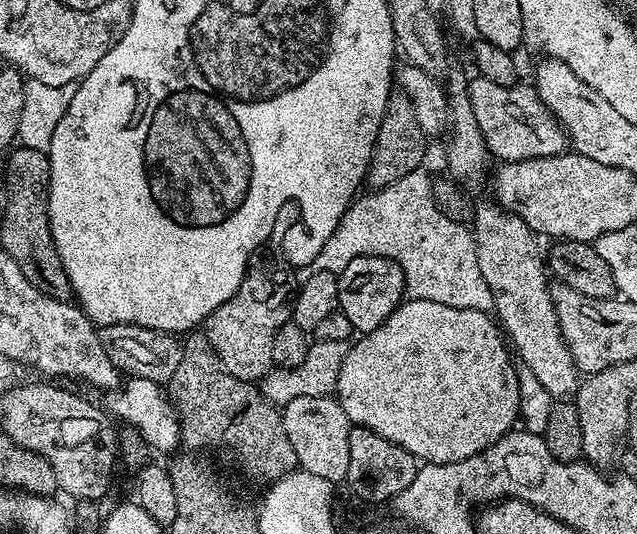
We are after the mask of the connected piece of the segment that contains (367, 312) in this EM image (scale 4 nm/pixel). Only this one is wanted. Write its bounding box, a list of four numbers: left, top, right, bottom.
[337,256,406,334]

